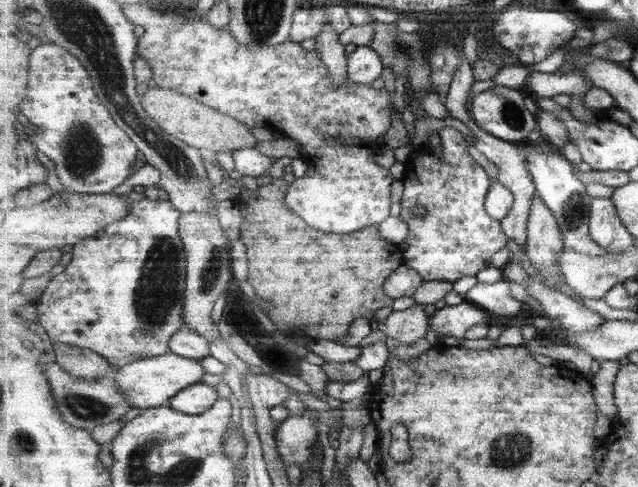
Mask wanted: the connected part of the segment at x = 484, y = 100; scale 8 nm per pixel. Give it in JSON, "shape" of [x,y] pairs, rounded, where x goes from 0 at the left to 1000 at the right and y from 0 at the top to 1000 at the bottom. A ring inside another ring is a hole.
{"shape":[[[777,177],[746,193],[738,203],[738,234],[754,257],[754,263],[798,292],[818,296],[826,292],[829,271],[835,271],[843,259],[843,242],[826,226],[823,199],[826,191],[815,181],[804,183],[792,177]]]}

